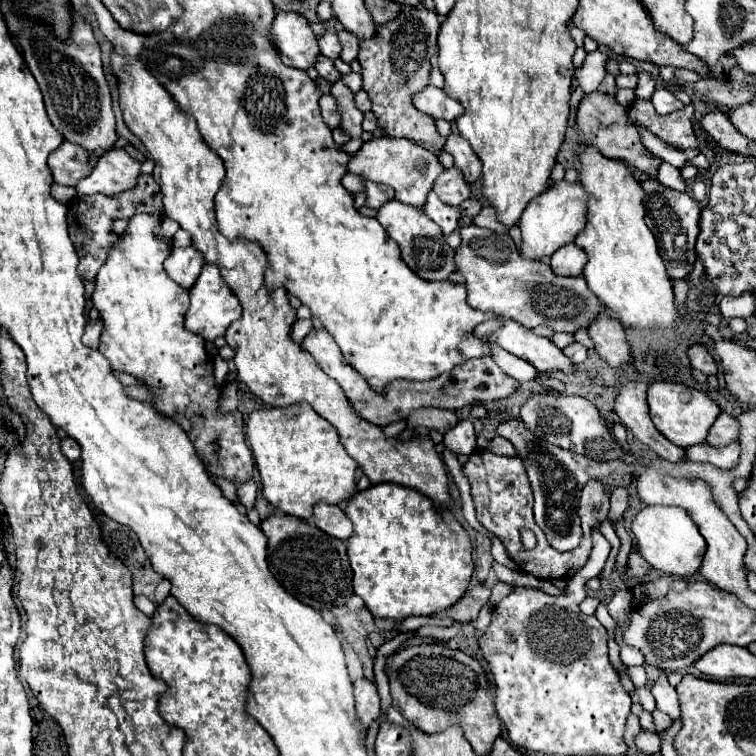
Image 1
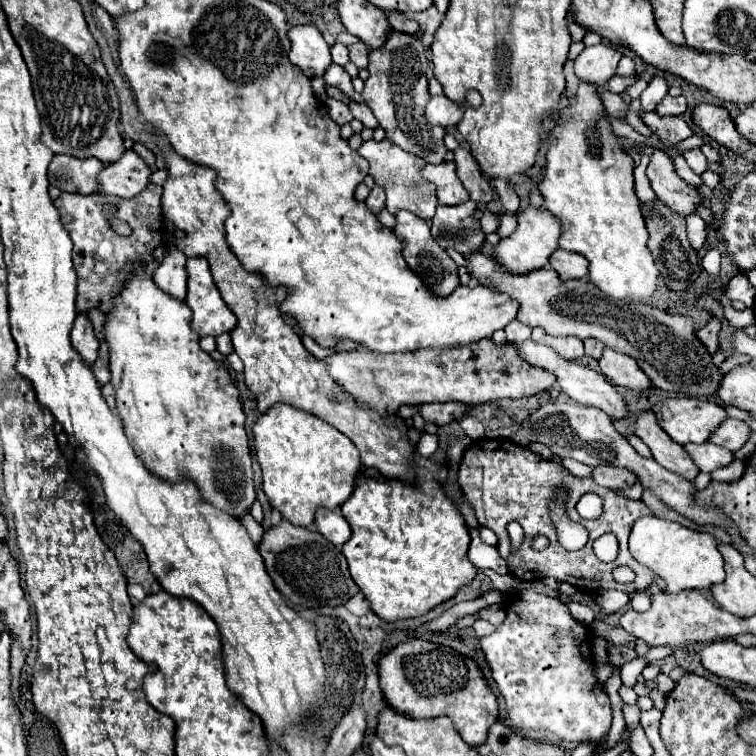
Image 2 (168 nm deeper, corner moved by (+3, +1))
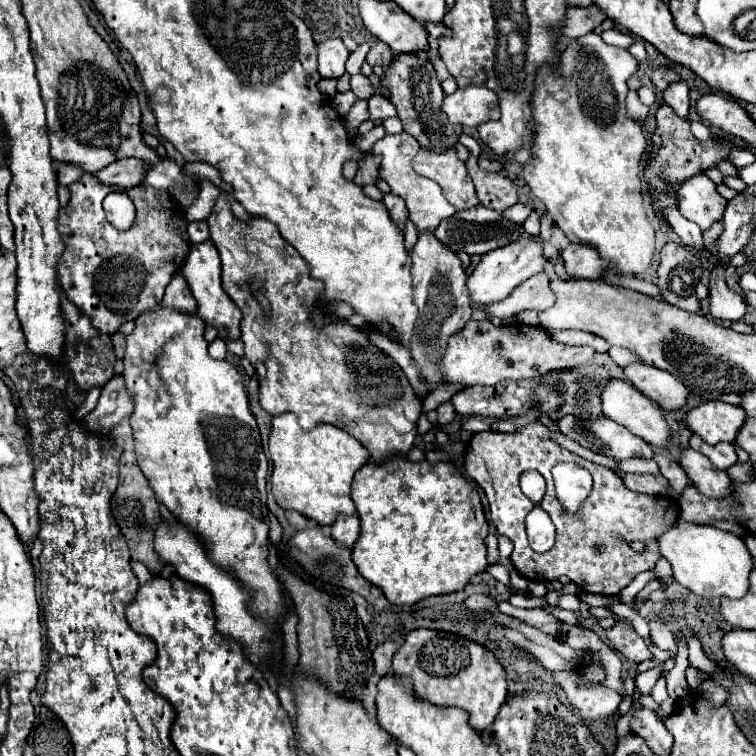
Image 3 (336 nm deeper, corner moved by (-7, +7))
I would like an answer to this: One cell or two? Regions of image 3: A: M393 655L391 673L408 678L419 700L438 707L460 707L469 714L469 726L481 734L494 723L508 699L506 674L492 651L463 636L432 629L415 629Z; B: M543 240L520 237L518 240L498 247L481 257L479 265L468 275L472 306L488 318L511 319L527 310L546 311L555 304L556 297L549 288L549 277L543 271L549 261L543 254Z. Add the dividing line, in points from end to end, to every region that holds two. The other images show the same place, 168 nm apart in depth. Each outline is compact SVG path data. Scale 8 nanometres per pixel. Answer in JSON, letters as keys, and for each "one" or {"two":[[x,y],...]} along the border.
{"A":"one","B":{"two":[[542,272],[532,274],[499,300],[482,304],[477,309]]}}

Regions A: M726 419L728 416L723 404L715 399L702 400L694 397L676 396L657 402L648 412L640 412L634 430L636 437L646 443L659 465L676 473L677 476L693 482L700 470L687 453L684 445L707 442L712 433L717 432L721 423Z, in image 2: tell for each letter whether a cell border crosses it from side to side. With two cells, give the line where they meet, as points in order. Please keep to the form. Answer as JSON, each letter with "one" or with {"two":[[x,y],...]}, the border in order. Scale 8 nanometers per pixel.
{"A":{"two":[[652,410],[658,424],[676,442],[683,445]]}}

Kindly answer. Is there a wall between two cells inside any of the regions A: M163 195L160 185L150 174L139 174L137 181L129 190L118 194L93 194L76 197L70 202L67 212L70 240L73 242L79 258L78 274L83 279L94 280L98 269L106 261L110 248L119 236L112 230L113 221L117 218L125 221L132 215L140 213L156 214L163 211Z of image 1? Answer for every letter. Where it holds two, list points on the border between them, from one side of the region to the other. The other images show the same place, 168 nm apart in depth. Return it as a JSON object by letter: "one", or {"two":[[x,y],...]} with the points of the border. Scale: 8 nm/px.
{"A":"one"}

